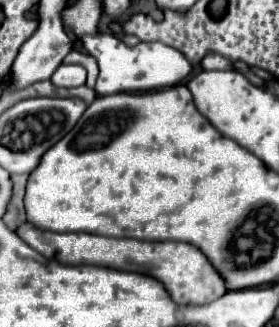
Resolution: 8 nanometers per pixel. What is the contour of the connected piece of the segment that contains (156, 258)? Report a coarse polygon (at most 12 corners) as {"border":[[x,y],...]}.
{"border":[[27,222],[17,236],[45,258],[159,278],[177,304],[227,292],[197,246]]}

